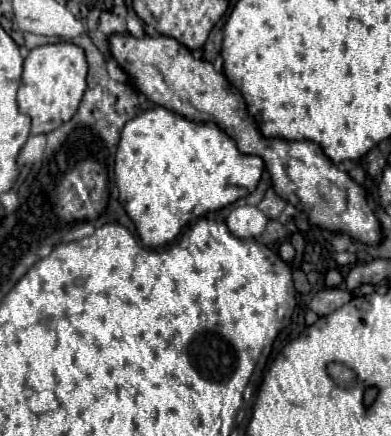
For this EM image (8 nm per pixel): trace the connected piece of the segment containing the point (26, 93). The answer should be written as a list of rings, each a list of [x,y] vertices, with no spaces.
[[[72,42],[46,44],[30,50],[24,60],[22,86],[18,90],[18,108],[32,120],[32,134],[46,134],[68,122],[76,114],[86,90],[88,64],[84,50]]]

